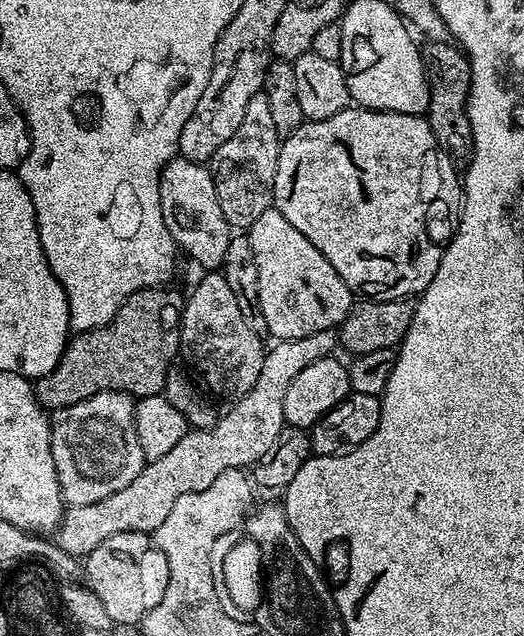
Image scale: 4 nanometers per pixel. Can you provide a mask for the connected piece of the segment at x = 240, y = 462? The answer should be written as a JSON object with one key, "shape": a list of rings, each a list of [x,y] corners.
{"shape":[[[334,330],[312,332],[312,336],[299,338],[283,338],[273,343],[275,346],[265,351],[262,356],[262,367],[256,384],[242,398],[233,403],[230,411],[223,413],[218,423],[206,430],[187,429],[182,439],[160,459],[147,461],[136,480],[128,484],[128,488],[120,488],[120,492],[112,492],[112,496],[104,496],[104,500],[96,500],[96,504],[71,506],[63,513],[61,522],[56,527],[56,543],[64,552],[75,556],[91,554],[100,544],[110,542],[117,534],[149,535],[160,524],[168,512],[172,512],[172,504],[180,500],[180,496],[188,496],[192,492],[204,492],[216,476],[225,470],[241,470],[253,467],[254,463],[268,452],[268,448],[280,436],[284,420],[284,395],[288,393],[288,384],[296,380],[296,375],[304,372],[308,364],[316,364],[316,360],[331,357],[339,349],[338,336]]]}

